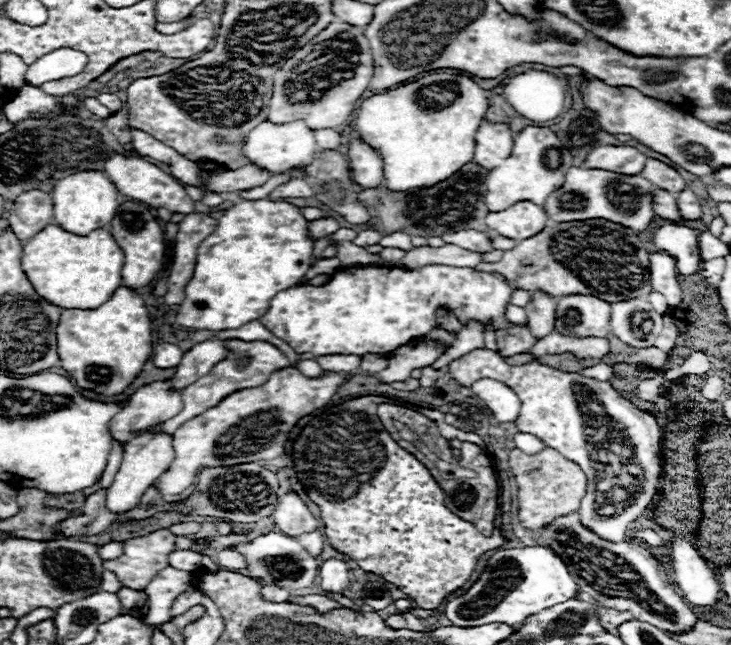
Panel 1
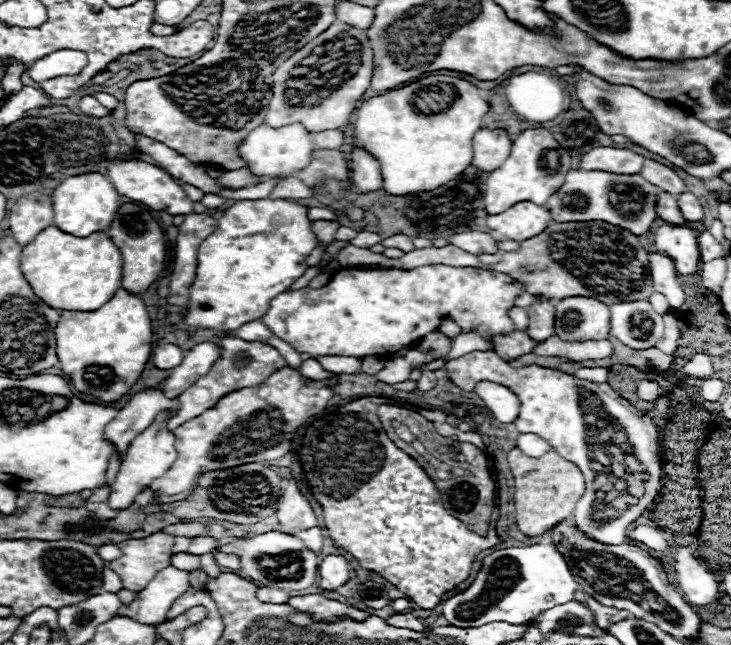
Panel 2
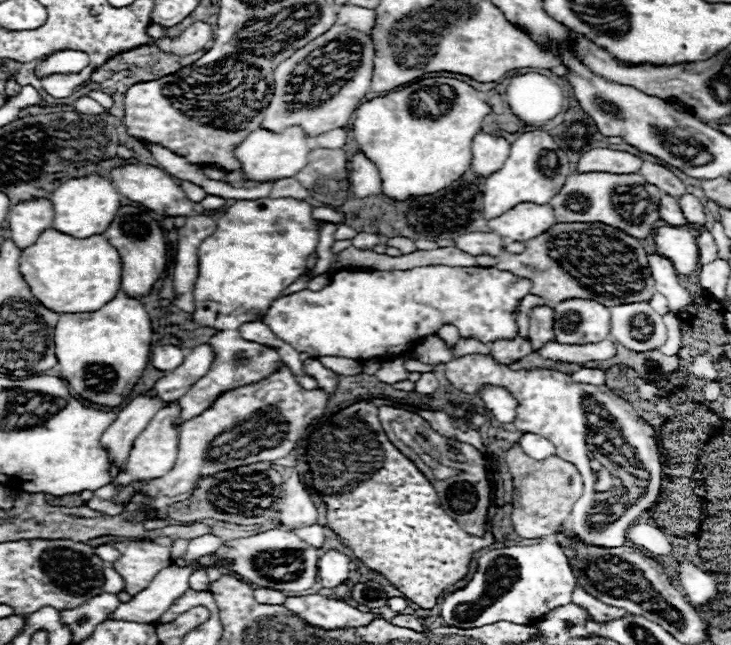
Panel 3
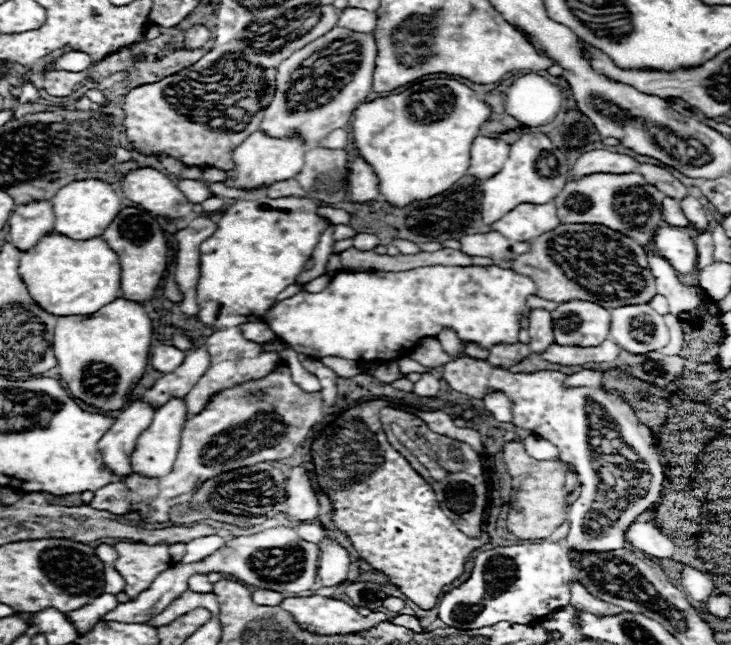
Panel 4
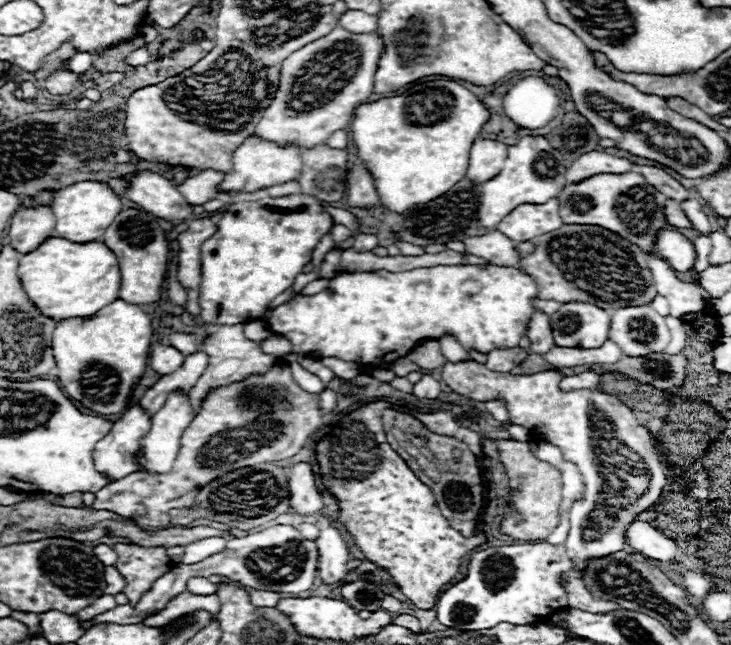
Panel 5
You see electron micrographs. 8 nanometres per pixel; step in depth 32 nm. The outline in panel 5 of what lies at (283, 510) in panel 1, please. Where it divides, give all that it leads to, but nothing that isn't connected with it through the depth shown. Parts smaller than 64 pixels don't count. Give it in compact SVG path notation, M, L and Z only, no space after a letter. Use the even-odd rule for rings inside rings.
M298 462L290 468L290 480L288 480L288 488L290 488L290 504L292 510L298 514L312 514L318 512L324 506L324 498L322 492L316 486L316 478L314 478L314 470L308 462Z

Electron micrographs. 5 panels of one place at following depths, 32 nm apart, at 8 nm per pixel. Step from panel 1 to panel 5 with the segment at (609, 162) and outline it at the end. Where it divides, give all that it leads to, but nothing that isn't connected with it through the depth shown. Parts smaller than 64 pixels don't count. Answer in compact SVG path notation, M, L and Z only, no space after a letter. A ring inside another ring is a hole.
M594 150L594 152L582 154L566 168L566 184L574 184L582 178L596 176L598 172L630 172L630 170L632 170L632 164L628 160L606 154L604 150Z

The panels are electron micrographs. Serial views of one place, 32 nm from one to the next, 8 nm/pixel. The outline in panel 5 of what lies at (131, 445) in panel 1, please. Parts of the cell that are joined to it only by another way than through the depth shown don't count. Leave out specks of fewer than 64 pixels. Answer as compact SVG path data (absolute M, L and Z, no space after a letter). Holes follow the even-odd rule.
M172 392L162 410L152 418L150 432L142 440L142 466L150 472L168 472L180 448L180 436L194 420L196 412L190 406L188 392Z

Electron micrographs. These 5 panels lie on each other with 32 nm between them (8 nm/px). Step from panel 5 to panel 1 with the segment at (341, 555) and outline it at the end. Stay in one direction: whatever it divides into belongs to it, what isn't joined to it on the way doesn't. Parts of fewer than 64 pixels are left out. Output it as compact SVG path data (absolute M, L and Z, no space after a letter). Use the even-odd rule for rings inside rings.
M328 558L320 564L320 588L324 592L340 592L342 588L348 586L348 566L344 560Z

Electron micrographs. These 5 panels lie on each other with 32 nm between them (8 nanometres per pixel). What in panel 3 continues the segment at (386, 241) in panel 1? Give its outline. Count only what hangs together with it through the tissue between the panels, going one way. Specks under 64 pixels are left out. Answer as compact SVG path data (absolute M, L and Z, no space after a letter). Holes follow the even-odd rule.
M392 238L392 240L388 242L388 246L398 248L402 254L410 254L410 252L416 252L416 250L418 250L416 244L414 244L412 240L406 240L406 238Z

